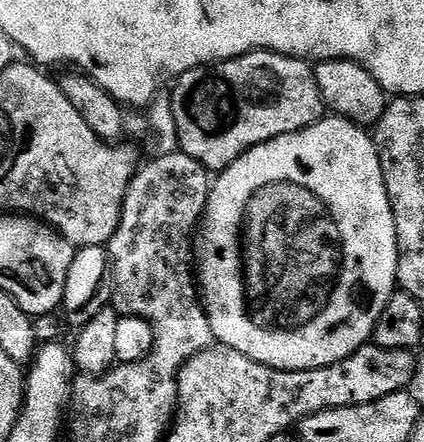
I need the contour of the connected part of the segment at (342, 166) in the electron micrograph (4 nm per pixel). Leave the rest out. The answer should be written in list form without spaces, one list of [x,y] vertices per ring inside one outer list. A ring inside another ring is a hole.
[[[328,115],[308,129],[282,135],[278,139],[267,141],[265,145],[248,149],[217,177],[220,178],[217,181],[215,178],[211,186],[208,205],[204,209],[202,224],[194,241],[194,269],[198,274],[198,288],[202,294],[204,310],[210,319],[213,338],[221,345],[234,347],[234,351],[242,351],[242,355],[266,367],[287,373],[333,365],[369,344],[386,303],[398,289],[396,220],[390,207],[373,134],[344,117]]]

